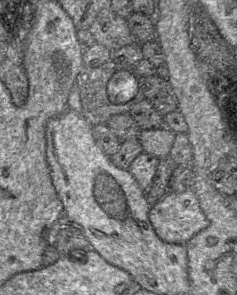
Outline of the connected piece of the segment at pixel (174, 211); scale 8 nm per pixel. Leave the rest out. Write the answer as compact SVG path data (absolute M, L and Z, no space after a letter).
M192 189L169 191L161 200L151 204L149 220L162 241L179 245L186 245L210 223Z

